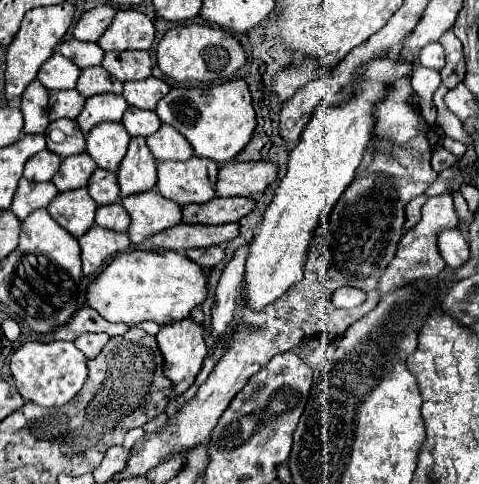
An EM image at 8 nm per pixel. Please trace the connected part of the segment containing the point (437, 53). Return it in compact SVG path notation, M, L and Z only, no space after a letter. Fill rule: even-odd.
M440 43L436 45L428 45L424 47L424 51L420 53L420 61L418 61L422 67L430 67L430 69L436 69L436 71L442 71L444 69L444 63L446 63L446 55L444 55L444 49Z

